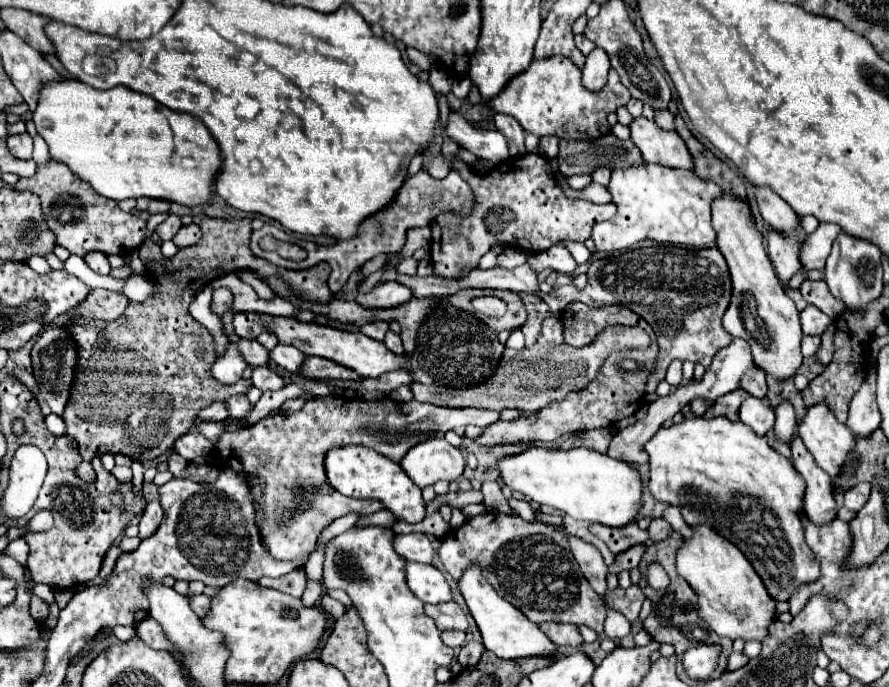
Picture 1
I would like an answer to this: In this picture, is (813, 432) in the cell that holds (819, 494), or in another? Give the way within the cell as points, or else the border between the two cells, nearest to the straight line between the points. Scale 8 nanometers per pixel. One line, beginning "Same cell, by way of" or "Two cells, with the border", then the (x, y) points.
Two cells, with the border (797, 435), (800, 436), (804, 446), (814, 457), (816, 464), (830, 476), (834, 484)

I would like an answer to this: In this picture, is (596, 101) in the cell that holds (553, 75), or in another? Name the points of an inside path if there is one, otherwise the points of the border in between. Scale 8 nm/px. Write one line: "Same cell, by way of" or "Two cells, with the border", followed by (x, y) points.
Same cell, by way of (568, 95)

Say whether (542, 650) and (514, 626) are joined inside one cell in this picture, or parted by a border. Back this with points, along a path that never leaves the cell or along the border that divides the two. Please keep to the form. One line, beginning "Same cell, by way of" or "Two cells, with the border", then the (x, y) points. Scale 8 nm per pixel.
Same cell, by way of (528, 635)

